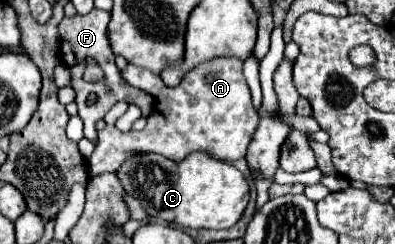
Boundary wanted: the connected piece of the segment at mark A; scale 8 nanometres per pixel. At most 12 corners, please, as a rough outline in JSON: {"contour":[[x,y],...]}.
{"contour":[[211,59],[155,97],[143,131],[99,131],[89,177],[137,153],[245,157],[259,123],[241,67]]}

